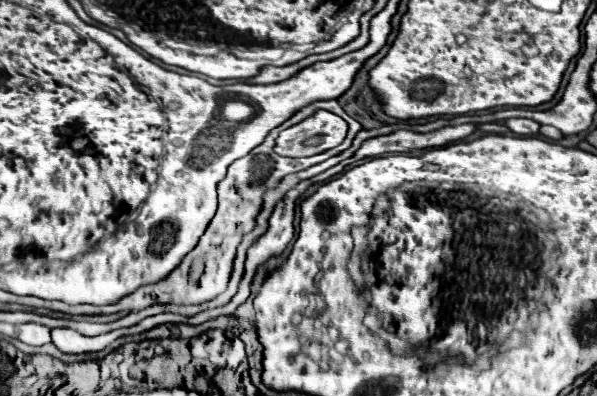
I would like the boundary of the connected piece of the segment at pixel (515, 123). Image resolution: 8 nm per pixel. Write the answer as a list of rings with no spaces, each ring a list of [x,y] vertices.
[[[510,118],[510,120],[500,122],[500,124],[508,126],[514,134],[520,134],[520,136],[536,136],[538,134],[538,128],[540,128],[538,122],[526,120],[526,118]]]

